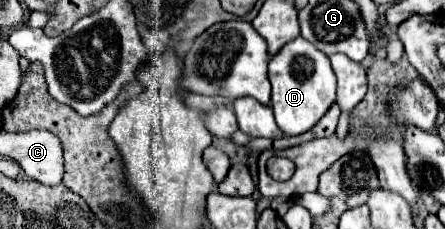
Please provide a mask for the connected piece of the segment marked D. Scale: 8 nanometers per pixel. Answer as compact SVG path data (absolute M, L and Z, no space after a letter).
M297 36L293 42L287 42L269 60L269 80L273 86L271 108L275 112L277 126L285 136L297 136L311 130L335 102L337 80L329 58L301 36Z

